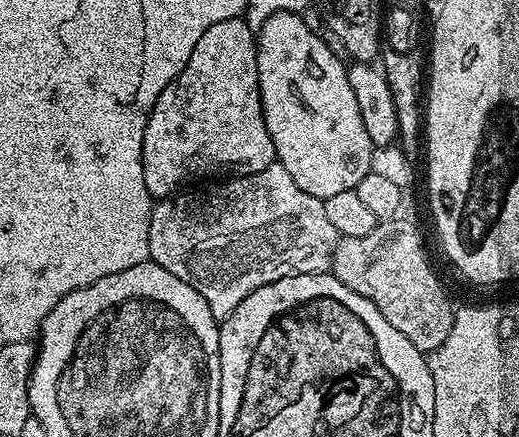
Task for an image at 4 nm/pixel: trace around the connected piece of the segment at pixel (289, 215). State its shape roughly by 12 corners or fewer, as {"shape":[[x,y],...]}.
{"shape":[[284,165],[150,208],[150,259],[226,319],[331,270],[340,236]]}

